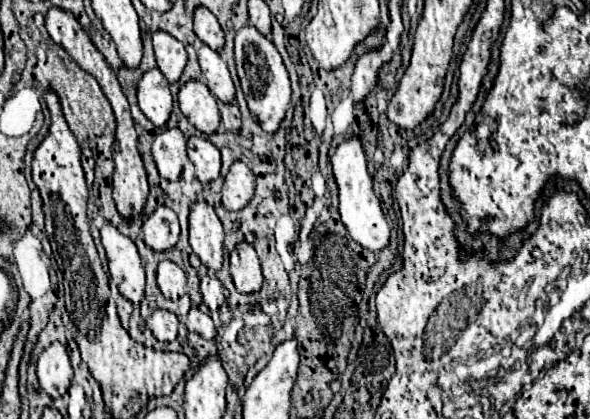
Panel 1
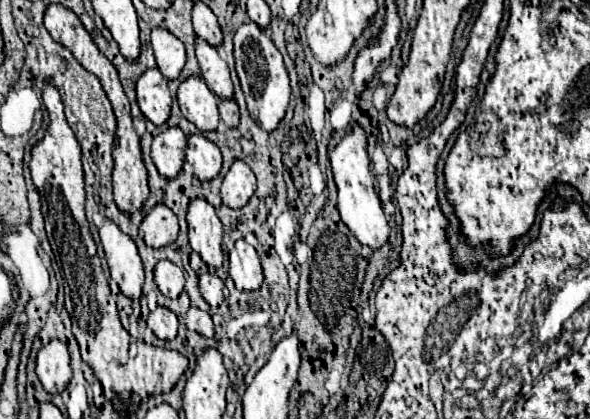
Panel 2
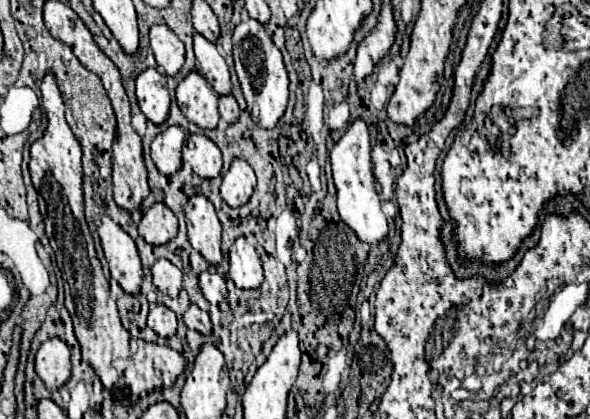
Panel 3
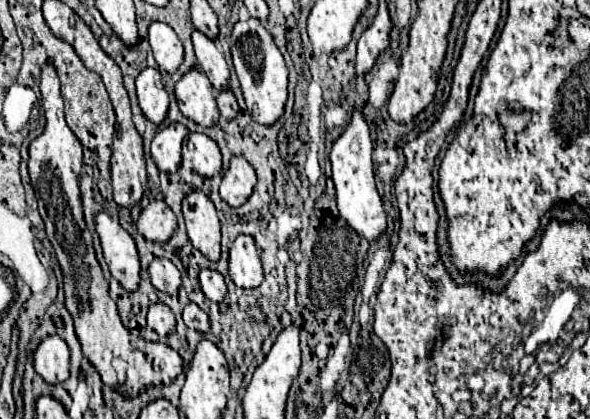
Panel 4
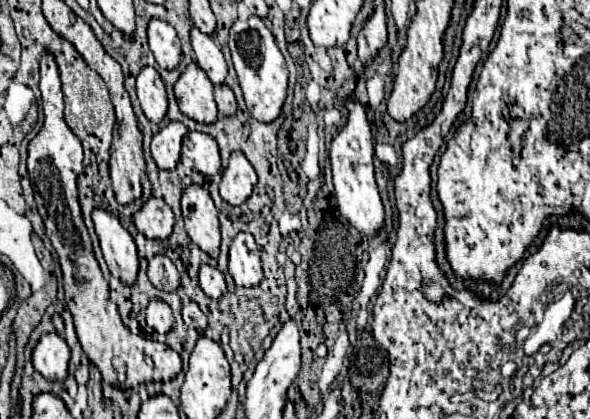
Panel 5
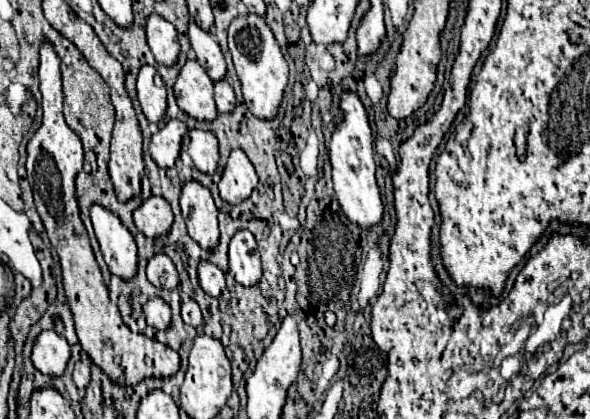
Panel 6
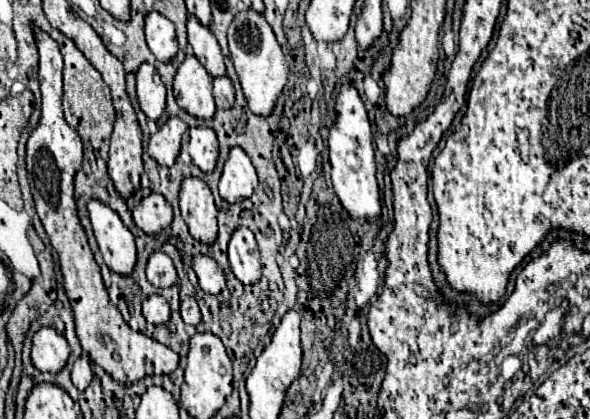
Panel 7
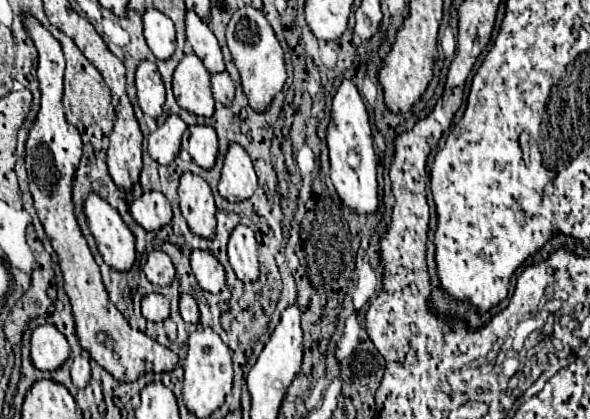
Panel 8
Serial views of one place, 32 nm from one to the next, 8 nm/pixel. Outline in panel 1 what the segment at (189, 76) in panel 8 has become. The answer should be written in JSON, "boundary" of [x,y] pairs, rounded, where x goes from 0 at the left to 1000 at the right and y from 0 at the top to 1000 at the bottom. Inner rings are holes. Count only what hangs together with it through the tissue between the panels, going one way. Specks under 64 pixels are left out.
{"boundary":[[[319,191],[305,205],[302,248],[308,272],[339,315],[359,320],[373,305],[373,267],[366,253],[366,229],[339,191]]]}

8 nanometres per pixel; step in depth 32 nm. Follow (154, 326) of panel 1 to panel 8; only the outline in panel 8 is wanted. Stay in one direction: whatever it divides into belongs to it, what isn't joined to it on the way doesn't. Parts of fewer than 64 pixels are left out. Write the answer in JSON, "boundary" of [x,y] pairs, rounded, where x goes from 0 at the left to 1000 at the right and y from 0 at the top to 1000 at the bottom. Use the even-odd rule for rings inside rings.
{"boundary":[[[251,702],[241,716],[241,754],[254,768],[268,768],[268,764],[281,764],[288,749],[288,726],[278,706],[271,702]]]}

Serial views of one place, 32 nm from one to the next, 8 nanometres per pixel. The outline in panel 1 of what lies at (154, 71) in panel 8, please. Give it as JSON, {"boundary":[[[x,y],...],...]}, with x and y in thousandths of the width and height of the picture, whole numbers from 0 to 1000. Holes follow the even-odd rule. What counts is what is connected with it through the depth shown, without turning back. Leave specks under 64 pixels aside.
{"boundary":[[[268,162],[251,167],[234,196],[234,253],[261,301],[278,301],[292,263],[285,191]]]}

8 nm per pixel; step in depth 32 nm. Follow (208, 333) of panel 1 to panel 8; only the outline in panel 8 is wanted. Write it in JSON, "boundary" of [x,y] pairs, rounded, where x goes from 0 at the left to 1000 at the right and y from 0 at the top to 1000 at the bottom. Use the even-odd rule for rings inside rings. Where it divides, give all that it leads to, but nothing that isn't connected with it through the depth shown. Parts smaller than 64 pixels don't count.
{"boundary":[[[305,702],[305,749],[308,749],[308,759],[312,759],[315,768],[336,773],[339,745],[336,745],[332,716],[329,716],[322,702]]]}

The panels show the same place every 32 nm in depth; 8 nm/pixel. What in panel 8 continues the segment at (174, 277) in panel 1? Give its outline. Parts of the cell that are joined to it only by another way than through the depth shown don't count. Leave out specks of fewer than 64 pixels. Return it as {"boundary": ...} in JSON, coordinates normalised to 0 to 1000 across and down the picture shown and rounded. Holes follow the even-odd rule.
{"boundary":[[[261,597],[247,611],[247,630],[244,630],[244,654],[258,678],[268,683],[285,683],[295,668],[295,630],[288,621],[288,611],[281,601]]]}

